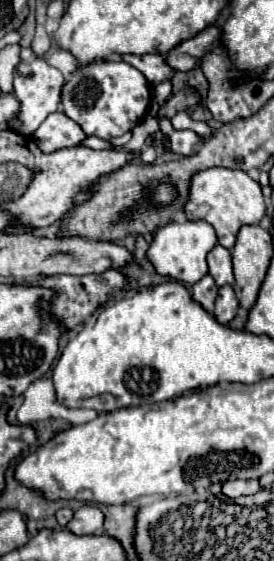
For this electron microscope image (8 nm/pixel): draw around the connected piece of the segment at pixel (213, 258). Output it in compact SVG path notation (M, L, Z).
M216 245L208 253L208 267L210 267L210 275L214 277L214 281L218 283L218 287L222 287L222 285L234 285L232 259L230 259L230 251L228 249L224 249L222 245Z

